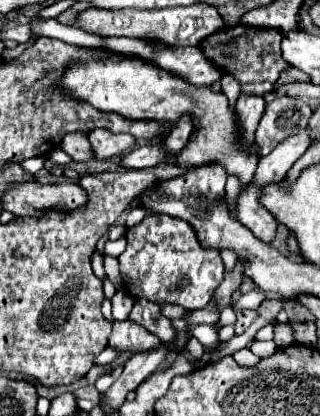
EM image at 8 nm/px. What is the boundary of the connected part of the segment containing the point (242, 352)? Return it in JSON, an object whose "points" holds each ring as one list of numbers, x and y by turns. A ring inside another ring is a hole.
{"points":[[249,348,237,350,237,352,233,354,233,358,237,360,239,366,243,364,243,366,247,366,247,368,251,368,251,366,255,366,255,362,259,362,259,358,257,358]]}

